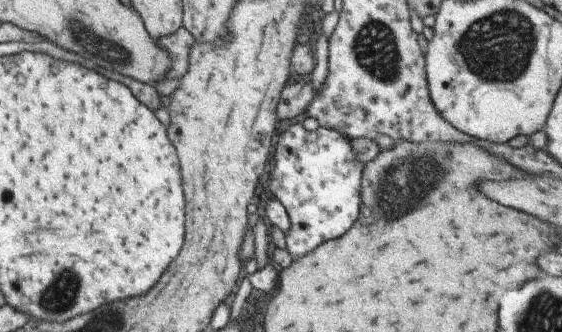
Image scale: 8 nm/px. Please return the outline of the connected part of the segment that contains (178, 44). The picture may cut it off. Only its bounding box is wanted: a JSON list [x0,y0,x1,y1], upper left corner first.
[157,26,195,79]

